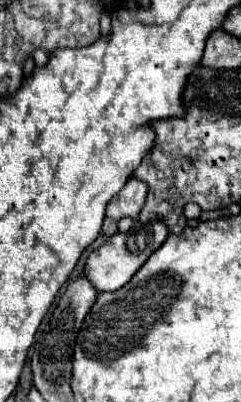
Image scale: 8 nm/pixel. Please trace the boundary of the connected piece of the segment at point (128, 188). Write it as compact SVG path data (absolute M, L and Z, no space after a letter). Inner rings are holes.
M129 178L127 184L123 186L123 190L111 200L111 204L107 206L107 216L113 220L121 220L125 216L129 218L137 218L145 198L147 198L147 186L137 180L137 178Z

